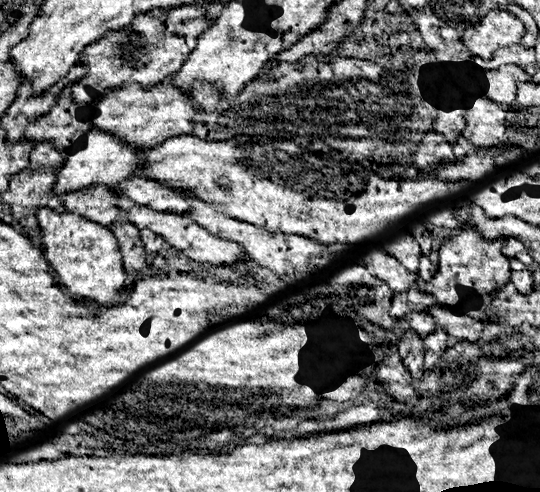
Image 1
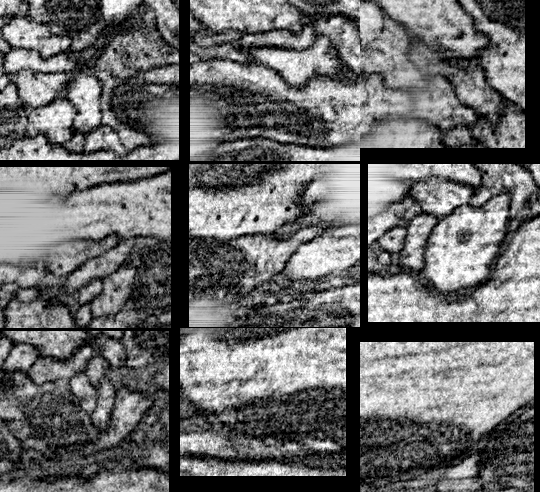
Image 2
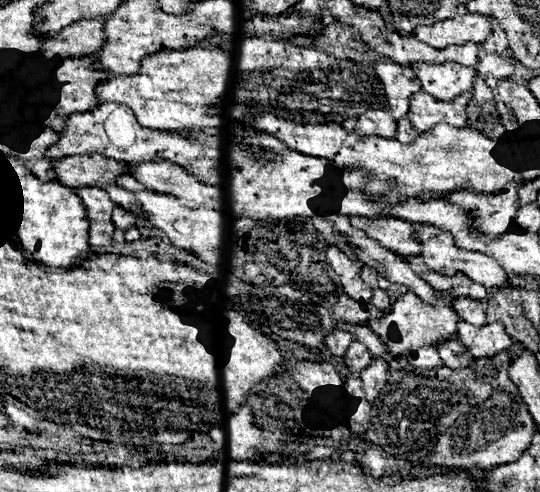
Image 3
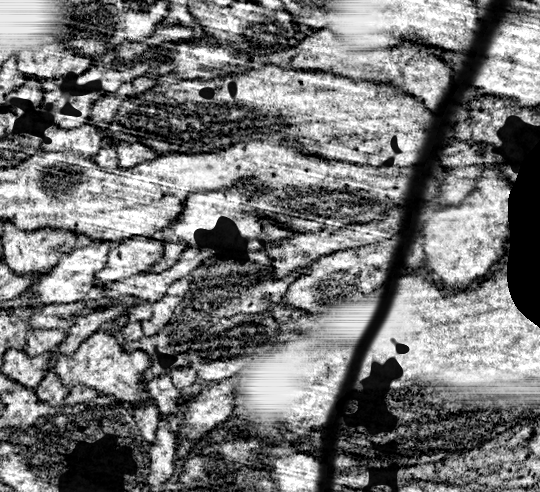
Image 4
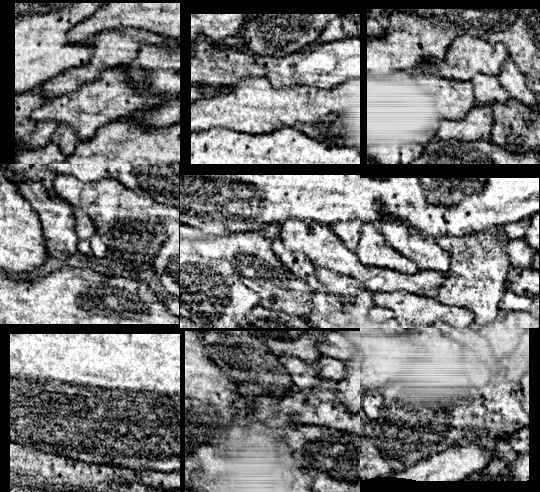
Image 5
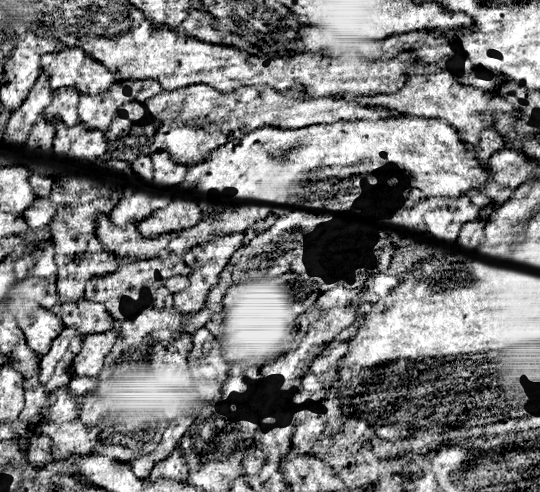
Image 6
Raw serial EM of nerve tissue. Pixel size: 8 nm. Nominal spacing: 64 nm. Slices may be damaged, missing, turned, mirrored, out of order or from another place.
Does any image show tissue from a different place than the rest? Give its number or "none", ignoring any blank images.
none

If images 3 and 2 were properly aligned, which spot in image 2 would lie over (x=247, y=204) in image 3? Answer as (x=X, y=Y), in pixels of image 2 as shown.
(x=237, y=225)

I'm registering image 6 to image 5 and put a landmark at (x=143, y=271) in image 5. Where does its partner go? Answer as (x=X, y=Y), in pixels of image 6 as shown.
(x=409, y=248)

